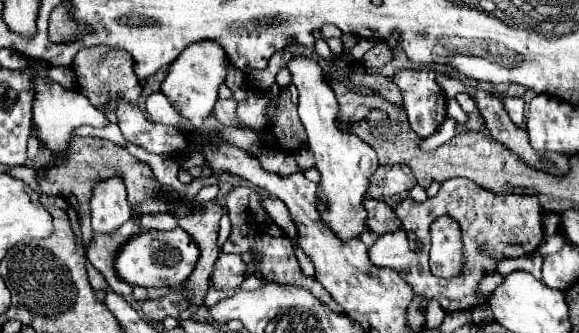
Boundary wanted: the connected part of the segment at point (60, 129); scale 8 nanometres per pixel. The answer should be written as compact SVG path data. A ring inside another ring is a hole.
M30 61L30 67L34 67L38 71L36 77L32 77L32 83L34 83L34 123L38 125L38 137L40 141L52 151L52 153L60 153L66 149L66 145L70 143L70 137L72 137L72 131L80 125L92 125L92 127L106 127L110 121L106 119L106 115L96 109L96 107L90 107L90 101L78 93L78 91L66 91L62 89L60 85L52 83L46 79L46 69L48 65L40 63L40 61Z

